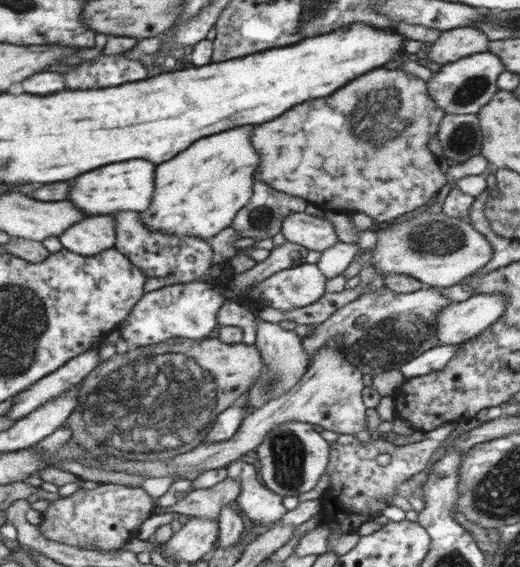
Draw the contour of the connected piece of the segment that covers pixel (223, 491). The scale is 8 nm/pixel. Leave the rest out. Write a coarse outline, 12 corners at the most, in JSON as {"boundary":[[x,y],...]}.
{"boundary":[[235,479],[192,490],[166,511],[217,521],[239,494]]}

